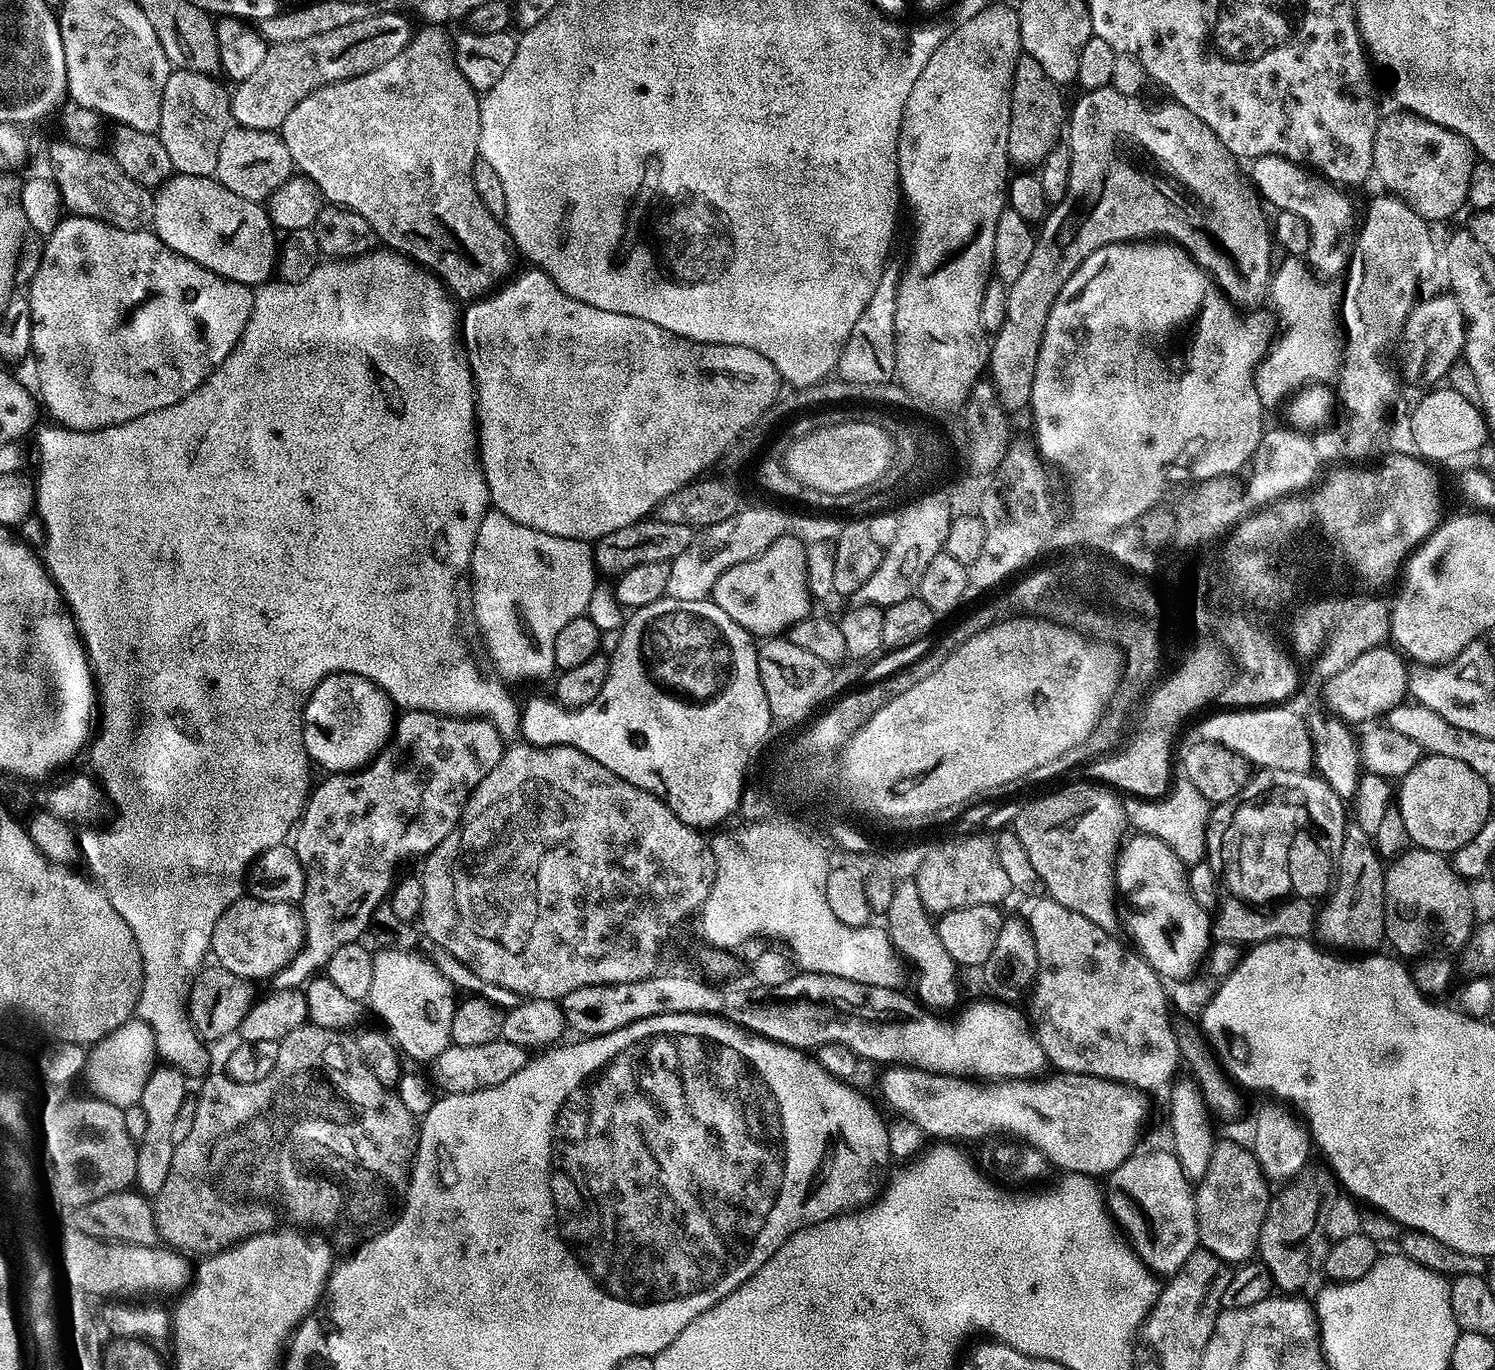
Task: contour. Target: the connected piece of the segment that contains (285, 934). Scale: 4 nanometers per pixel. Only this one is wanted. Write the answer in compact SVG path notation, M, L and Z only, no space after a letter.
M255 898L235 900L216 923L211 955L215 963L253 982L267 981L298 954L304 944L304 914L295 904Z

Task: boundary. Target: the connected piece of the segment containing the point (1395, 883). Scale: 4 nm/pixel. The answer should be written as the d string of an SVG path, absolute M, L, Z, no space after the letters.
M1409 847L1384 874L1384 935L1401 957L1452 954L1469 947L1477 927L1469 881L1457 874L1443 852Z

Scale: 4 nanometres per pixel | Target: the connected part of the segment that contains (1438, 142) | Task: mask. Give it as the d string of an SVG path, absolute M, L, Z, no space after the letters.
M1395 111L1376 125L1372 163L1375 179L1380 179L1391 195L1406 201L1425 220L1448 220L1467 205L1470 174L1478 157L1468 140L1454 130L1446 130L1412 112Z

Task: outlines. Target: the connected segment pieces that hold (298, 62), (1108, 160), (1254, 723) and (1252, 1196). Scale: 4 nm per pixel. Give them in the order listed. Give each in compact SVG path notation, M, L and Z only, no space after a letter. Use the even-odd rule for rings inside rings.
M399 10L383 11L373 11L366 18L326 30L326 34L302 38L302 42L271 45L258 70L252 71L231 89L233 125L276 132L286 122L286 114L290 114L302 98L314 94L314 90L370 74L370 70L378 70L382 62L390 62L390 58L402 54L414 35L413 21Z
M1116 86L1099 88L1093 92L1084 92L1081 97L1081 100L1073 108L1071 105L1070 115L1066 120L1066 143L1070 150L1070 186L1066 190L1066 198L1062 198L1062 202L1054 205L1048 215L1044 217L1038 228L1034 254L1030 254L1030 262L1026 262L1026 270L1022 270L1018 282L1007 285L1008 297L1006 298L1005 321L1002 322L1001 328L994 334L993 340L996 341L992 344L992 353L987 353L986 356L986 372L987 375L988 372L990 374L988 376L991 384L996 389L1000 403L1012 414L1019 408L1027 409L1032 403L1034 370L1038 362L1038 350L1042 346L1042 334L1046 330L1046 318L1050 318L1050 310L1054 306L1062 286L1066 286L1070 274L1074 274L1074 270L1078 270L1078 266L1082 266L1082 262L1086 262L1086 258L1090 258L1090 254L1094 254L1094 250L1102 250L1102 246L1127 244L1129 242L1148 242L1153 239L1151 236L1165 236L1163 238L1165 241L1171 242L1187 252L1212 277L1213 281L1222 289L1223 295L1233 305L1239 306L1241 309L1243 309L1242 307L1252 308L1255 304L1262 303L1263 300L1265 303L1270 292L1274 271L1274 260L1272 264L1274 237L1270 231L1269 217L1264 217L1265 205L1259 195L1250 187L1245 173L1244 176L1240 173L1240 168L1236 165L1239 164L1237 157L1233 156L1230 150L1226 150L1226 146L1222 146L1222 142L1218 142L1214 130L1210 130L1210 126L1206 126L1206 122L1202 122L1202 118L1198 118L1198 114L1190 114L1190 110L1186 110L1186 106L1175 102L1143 104L1138 97L1127 96L1126 93L1119 92ZM1168 172L1184 173L1181 174L1180 180L1175 180L1174 177L1168 176Z
M1265 706L1251 710L1216 710L1213 716L1208 716L1200 724L1199 739L1210 744L1222 746L1242 754L1242 758L1248 760L1249 765L1257 769L1277 768L1278 770L1294 770L1295 772L1307 772L1313 767L1312 734L1308 730L1308 721L1303 715L1299 716L1289 706Z
M1226 1140L1217 1143L1209 1162L1209 1169L1204 1181L1195 1189L1196 1213L1200 1223L1199 1247L1205 1252L1214 1254L1229 1266L1239 1266L1249 1263L1257 1255L1258 1238L1262 1234L1262 1224L1268 1213L1268 1206L1272 1203L1273 1193L1268 1193L1270 1183L1263 1171L1259 1168L1258 1158L1251 1147L1235 1144Z

